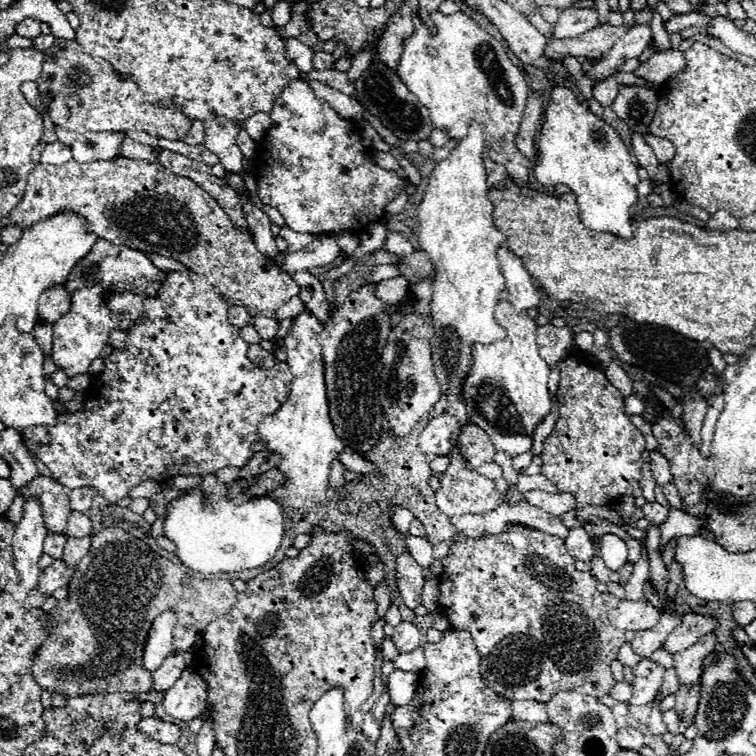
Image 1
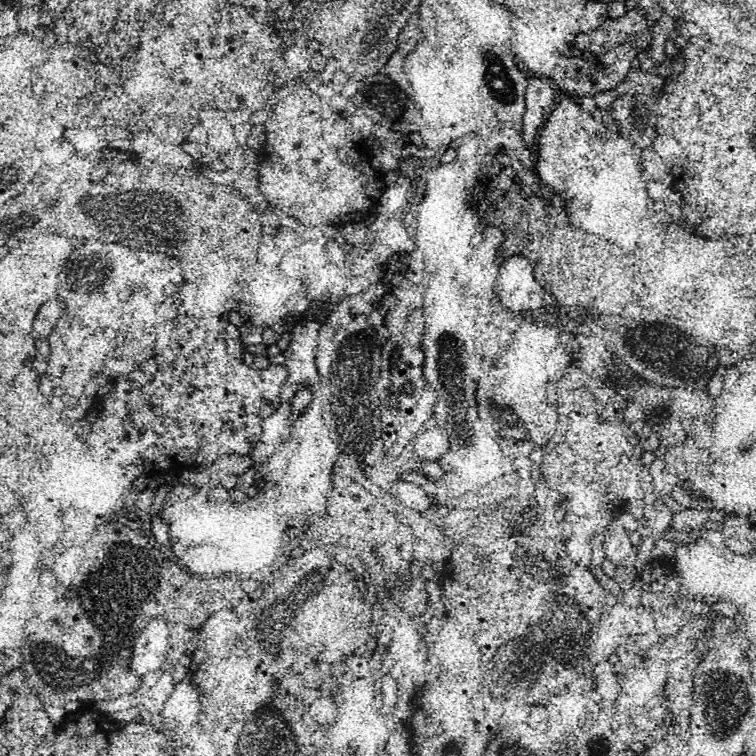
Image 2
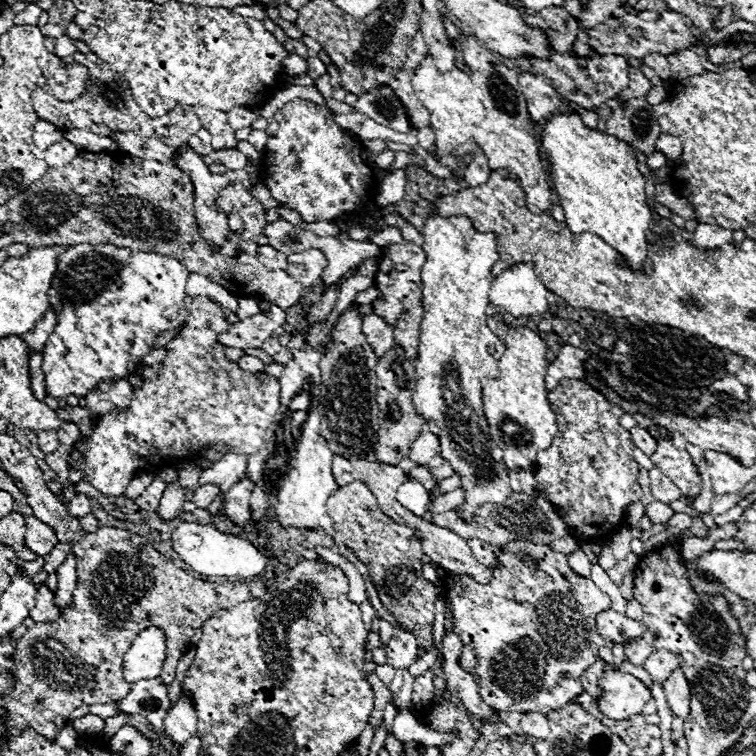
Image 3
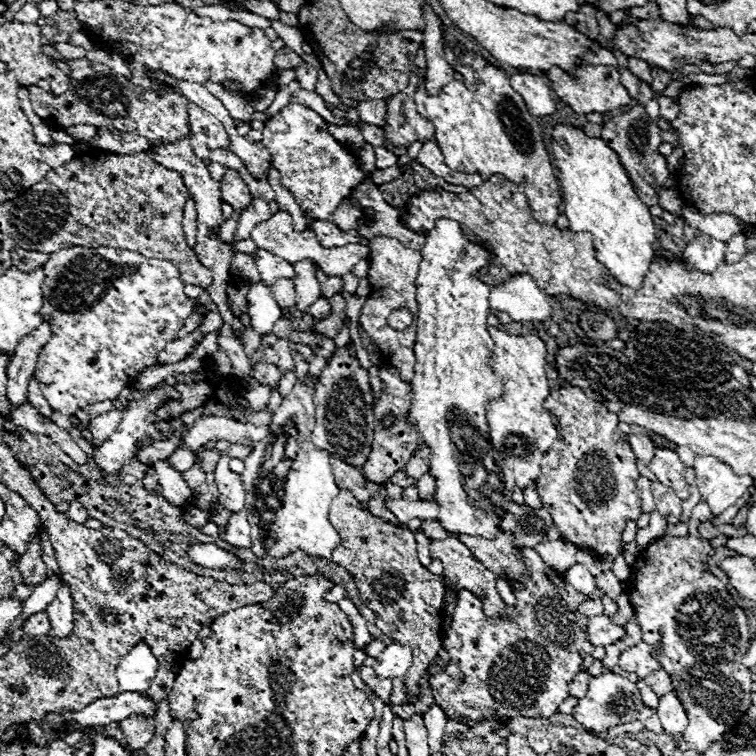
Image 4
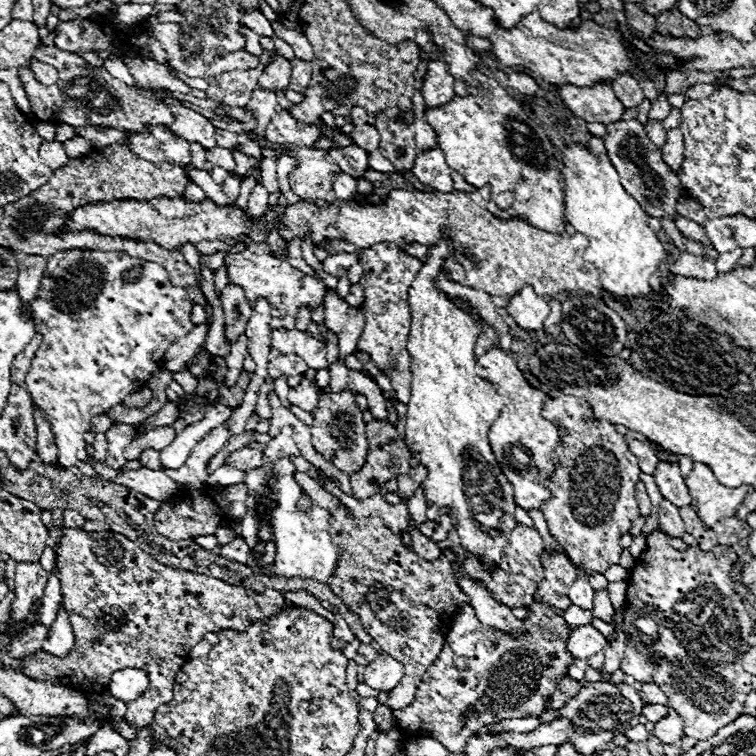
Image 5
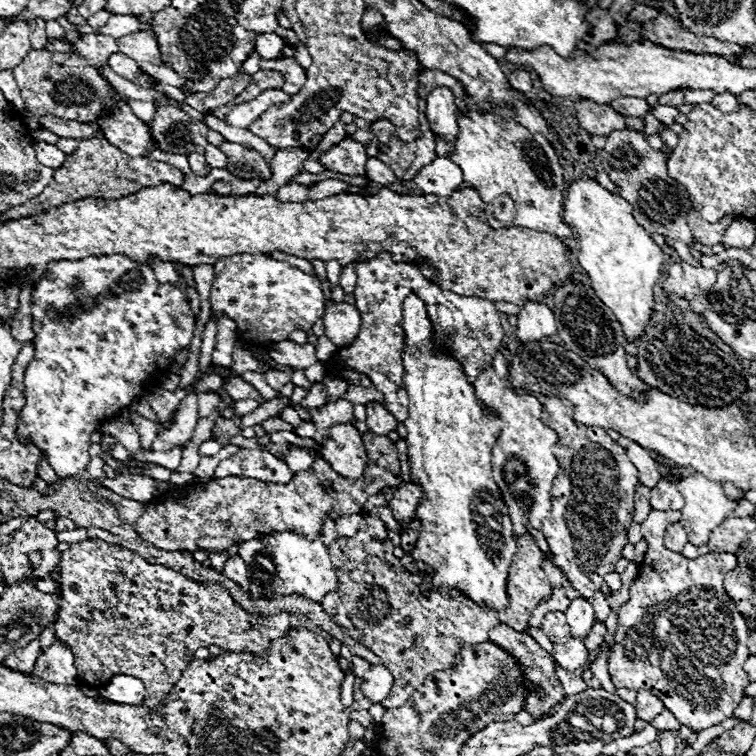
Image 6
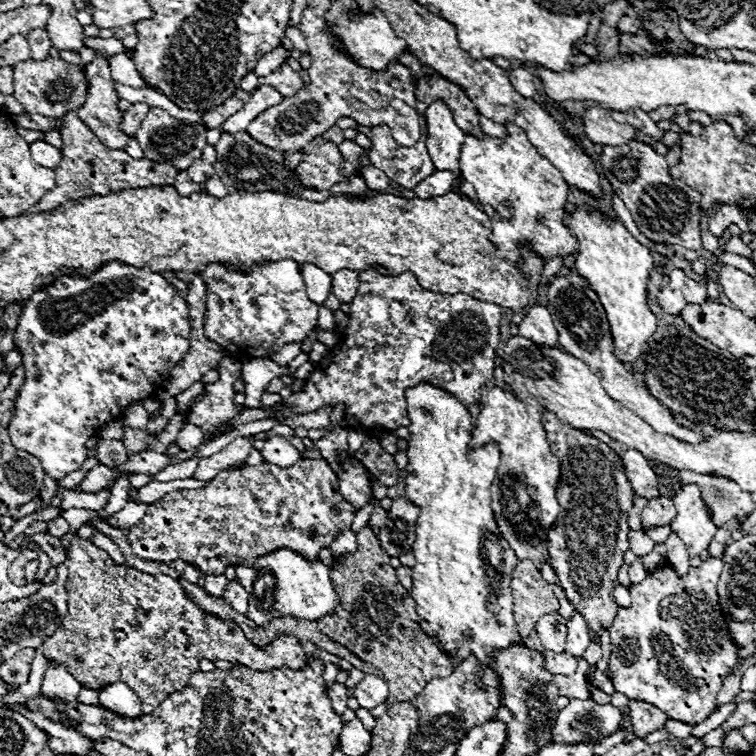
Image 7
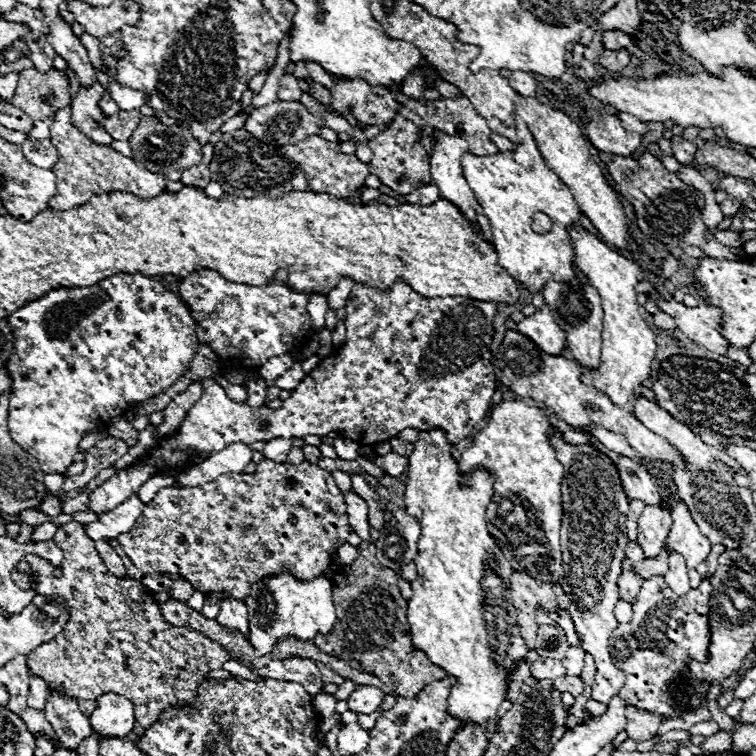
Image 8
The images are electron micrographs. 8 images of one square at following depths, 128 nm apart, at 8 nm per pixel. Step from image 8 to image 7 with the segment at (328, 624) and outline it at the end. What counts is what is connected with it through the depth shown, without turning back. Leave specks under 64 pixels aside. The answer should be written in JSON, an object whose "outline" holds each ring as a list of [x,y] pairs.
{"outline":[[[276,550],[264,558],[258,558],[252,568],[238,566],[236,576],[244,590],[248,590],[248,618],[256,624],[256,628],[268,624],[278,616],[292,616],[302,620],[318,622],[322,616],[334,614],[338,608],[336,592],[330,580],[330,568],[320,560],[308,562],[292,550]]]}

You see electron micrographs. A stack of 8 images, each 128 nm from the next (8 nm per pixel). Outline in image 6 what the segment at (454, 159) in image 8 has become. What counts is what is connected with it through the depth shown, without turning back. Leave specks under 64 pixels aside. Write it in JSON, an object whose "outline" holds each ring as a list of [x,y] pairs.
{"outline":[[[436,88],[426,98],[426,118],[432,132],[436,134],[436,156],[454,152],[454,142],[458,138],[458,112],[448,88]]]}

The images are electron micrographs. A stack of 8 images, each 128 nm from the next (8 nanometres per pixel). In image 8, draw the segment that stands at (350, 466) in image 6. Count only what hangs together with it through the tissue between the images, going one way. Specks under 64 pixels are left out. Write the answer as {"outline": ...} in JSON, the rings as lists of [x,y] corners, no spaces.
{"outline":[[[346,492],[344,494],[344,502],[348,506],[348,522],[352,526],[352,530],[366,542],[372,542],[372,536],[370,536],[370,524],[368,524],[368,506],[366,502],[354,494],[354,492]]]}

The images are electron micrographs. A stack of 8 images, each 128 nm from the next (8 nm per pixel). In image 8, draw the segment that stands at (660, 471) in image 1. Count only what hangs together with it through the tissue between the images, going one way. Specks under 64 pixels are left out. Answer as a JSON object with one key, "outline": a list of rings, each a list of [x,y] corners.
{"outline":[[[670,554],[668,558],[668,572],[666,572],[666,584],[678,594],[678,596],[684,596],[688,590],[690,590],[690,582],[688,582],[688,568],[686,568],[686,562],[680,554]]]}

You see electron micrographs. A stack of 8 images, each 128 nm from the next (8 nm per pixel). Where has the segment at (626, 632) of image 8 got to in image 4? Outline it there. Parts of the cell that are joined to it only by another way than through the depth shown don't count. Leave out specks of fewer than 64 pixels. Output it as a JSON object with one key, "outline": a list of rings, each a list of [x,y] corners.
{"outline":[[[700,502],[694,506],[692,516],[688,520],[688,526],[690,526],[688,538],[662,536],[638,554],[632,566],[632,574],[628,578],[626,594],[634,608],[636,620],[640,624],[642,642],[624,650],[618,662],[618,666],[624,672],[634,672],[640,678],[654,674],[660,668],[664,668],[670,674],[676,696],[680,698],[680,702],[684,702],[684,710],[688,714],[688,726],[682,734],[684,742],[698,752],[704,752],[708,744],[720,738],[720,734],[730,730],[746,714],[750,706],[750,694],[752,694],[750,670],[742,664],[742,658],[750,646],[748,618],[744,610],[728,594],[724,582],[720,582],[708,570],[708,556],[714,552],[714,548],[710,546],[708,540],[698,538],[698,524],[702,520],[710,520],[710,510],[706,502]]]}

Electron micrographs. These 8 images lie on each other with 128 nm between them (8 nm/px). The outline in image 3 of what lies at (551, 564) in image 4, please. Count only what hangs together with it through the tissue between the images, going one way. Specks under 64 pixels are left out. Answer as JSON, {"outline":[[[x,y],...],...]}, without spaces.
{"outline":[[[568,534],[568,536],[564,536],[564,538],[552,540],[552,542],[550,542],[550,548],[556,550],[556,552],[562,552],[564,556],[568,556],[568,554],[572,554],[572,552],[578,550],[578,544],[576,544],[576,540]]]}

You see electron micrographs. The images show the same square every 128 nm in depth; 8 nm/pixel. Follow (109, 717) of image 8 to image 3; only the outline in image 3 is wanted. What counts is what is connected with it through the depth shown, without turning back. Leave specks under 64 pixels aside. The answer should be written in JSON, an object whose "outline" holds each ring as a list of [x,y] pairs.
{"outline":[[[150,626],[138,634],[130,650],[124,654],[122,674],[124,680],[134,684],[138,680],[158,678],[166,658],[164,632],[156,626]]]}

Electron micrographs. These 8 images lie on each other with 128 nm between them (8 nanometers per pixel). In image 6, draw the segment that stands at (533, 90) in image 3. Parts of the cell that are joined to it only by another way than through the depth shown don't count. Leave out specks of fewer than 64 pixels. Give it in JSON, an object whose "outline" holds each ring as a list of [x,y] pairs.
{"outline":[[[516,70],[516,72],[508,74],[508,82],[518,92],[524,92],[526,94],[526,92],[532,90],[532,80],[530,80],[530,74],[526,70]]]}

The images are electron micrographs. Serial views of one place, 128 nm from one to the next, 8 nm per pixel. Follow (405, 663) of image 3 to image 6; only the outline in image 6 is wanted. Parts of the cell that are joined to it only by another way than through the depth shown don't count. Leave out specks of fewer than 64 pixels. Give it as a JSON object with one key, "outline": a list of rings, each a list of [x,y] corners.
{"outline":[[[382,664],[380,666],[372,666],[364,678],[362,678],[362,694],[364,698],[368,698],[372,704],[374,702],[382,702],[390,690],[392,690],[392,684],[394,684],[394,678],[392,674],[388,672],[388,668],[384,668]]]}

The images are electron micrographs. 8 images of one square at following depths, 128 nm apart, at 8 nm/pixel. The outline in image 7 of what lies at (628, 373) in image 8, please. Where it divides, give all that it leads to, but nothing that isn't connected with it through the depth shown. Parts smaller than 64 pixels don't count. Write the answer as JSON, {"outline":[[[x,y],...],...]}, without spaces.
{"outline":[[[576,208],[576,212],[572,212],[564,224],[578,238],[576,270],[592,284],[592,290],[596,290],[606,310],[616,358],[624,364],[634,364],[642,356],[644,344],[656,332],[656,316],[646,304],[646,284],[650,270],[654,268],[654,258],[648,248],[630,236],[618,218],[610,220],[600,212]]]}

